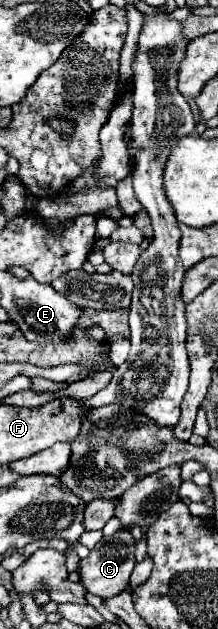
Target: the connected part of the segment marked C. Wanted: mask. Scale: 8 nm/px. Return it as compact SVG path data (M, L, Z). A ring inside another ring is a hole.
M116 531L110 537L102 537L98 545L90 551L86 559L80 561L82 569L82 583L92 595L98 595L102 599L116 597L118 593L130 589L130 573L136 565L136 541L130 531Z

